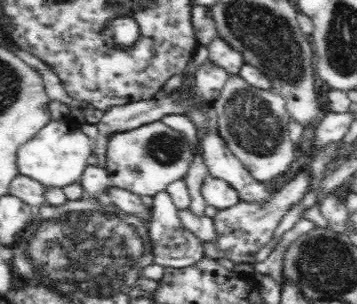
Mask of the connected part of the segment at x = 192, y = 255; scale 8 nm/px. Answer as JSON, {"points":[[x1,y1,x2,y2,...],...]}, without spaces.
{"points":[[164,189,159,194,153,195,149,200,153,216,146,224,148,225,148,233,153,247,153,262,170,268,184,268,197,263,197,260,205,255,204,248,199,244,198,237,180,223,180,218,176,214,177,207,170,198,170,193]]}

